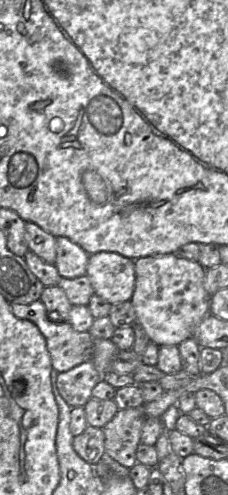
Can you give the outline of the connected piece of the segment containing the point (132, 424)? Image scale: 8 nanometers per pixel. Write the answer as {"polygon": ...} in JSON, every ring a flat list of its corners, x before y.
{"polygon":[[144,407,119,409,102,428,105,454,126,468,136,463,136,450,141,443,142,427,147,419]]}

